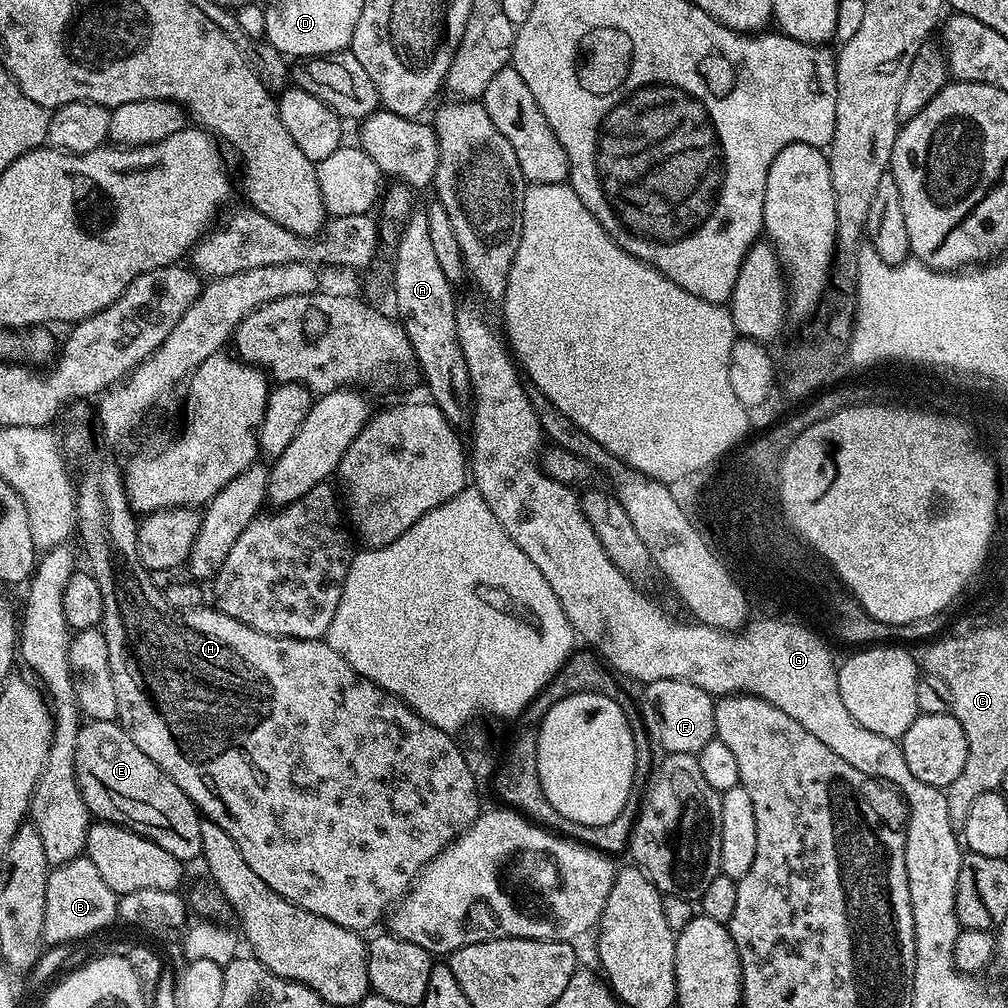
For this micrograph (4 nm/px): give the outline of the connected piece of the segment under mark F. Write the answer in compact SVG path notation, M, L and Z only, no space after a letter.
M659 680L643 685L640 700L638 696L638 714L644 720L648 738L653 745L669 752L691 752L702 750L706 742L716 735L714 726L714 697L706 690L698 690L690 682L681 680Z

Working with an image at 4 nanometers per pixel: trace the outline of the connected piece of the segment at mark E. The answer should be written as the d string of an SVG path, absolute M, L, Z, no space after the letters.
M116 720L81 723L76 747L76 780L89 813L97 821L120 824L162 846L182 862L202 853L202 819L195 806L174 782L138 746Z

